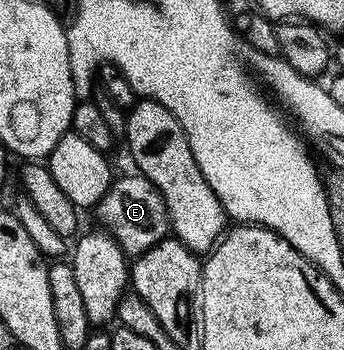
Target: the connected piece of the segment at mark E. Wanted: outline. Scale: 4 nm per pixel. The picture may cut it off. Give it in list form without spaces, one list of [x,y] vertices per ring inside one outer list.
[[[130,173],[112,181],[99,205],[94,207],[93,214],[99,217],[98,225],[118,240],[127,255],[138,256],[171,234],[171,217],[157,187],[145,175]]]

